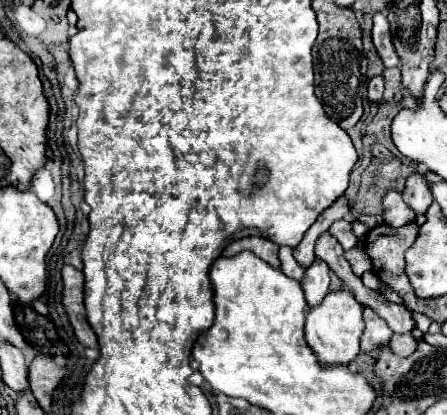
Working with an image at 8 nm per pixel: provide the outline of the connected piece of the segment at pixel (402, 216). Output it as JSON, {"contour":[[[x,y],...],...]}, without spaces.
{"contour":[[[387,191],[383,197],[383,221],[387,225],[407,225],[415,219],[415,211],[403,201],[401,191]]]}

